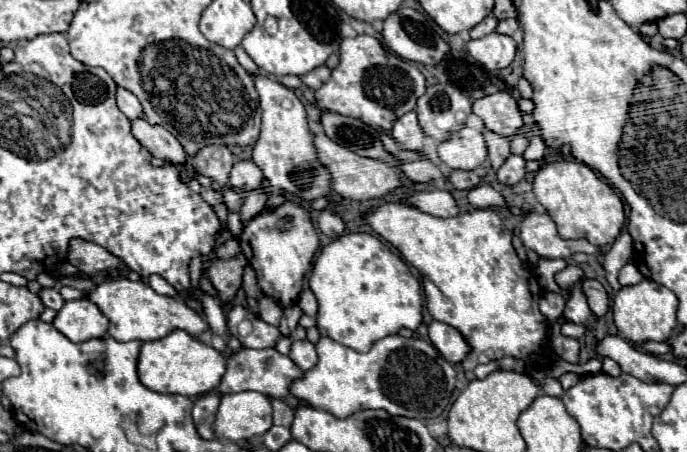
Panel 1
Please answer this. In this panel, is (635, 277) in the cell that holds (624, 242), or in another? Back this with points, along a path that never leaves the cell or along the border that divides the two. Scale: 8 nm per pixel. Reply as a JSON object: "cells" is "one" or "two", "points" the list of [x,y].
{"cells":"two","points":[[621,286],[620,283],[618,283],[618,273],[620,272],[620,269],[622,269],[624,265],[629,265],[630,263],[633,263]]}

